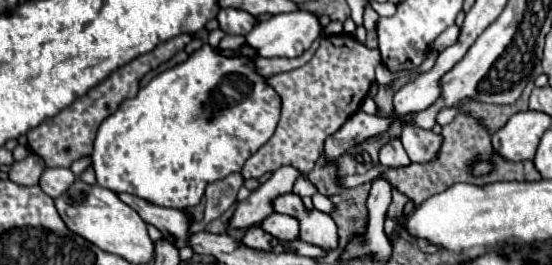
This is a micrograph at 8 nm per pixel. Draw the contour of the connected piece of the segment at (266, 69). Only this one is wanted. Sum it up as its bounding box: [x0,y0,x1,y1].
[255,40,319,76]

